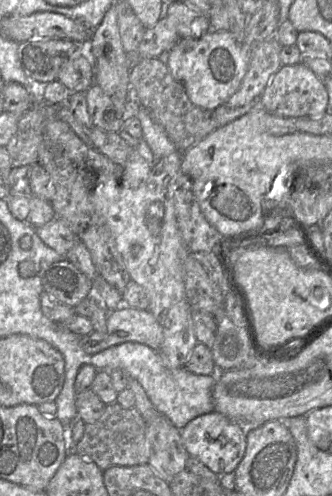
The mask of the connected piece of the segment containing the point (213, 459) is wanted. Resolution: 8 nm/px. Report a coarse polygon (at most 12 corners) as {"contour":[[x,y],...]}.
{"contour":[[216,411],[180,432],[189,456],[234,472],[247,431]]}

